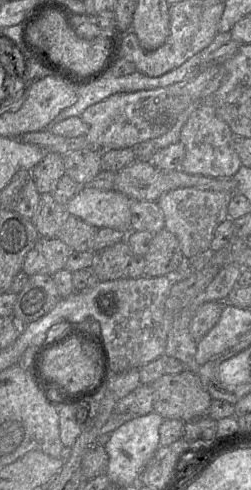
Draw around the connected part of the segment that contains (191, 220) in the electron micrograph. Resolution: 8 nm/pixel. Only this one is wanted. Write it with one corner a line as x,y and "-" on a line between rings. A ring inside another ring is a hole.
185,187
170,190
157,200
164,216
165,228
179,240
186,260
209,253
216,228
228,218
228,204
234,193

